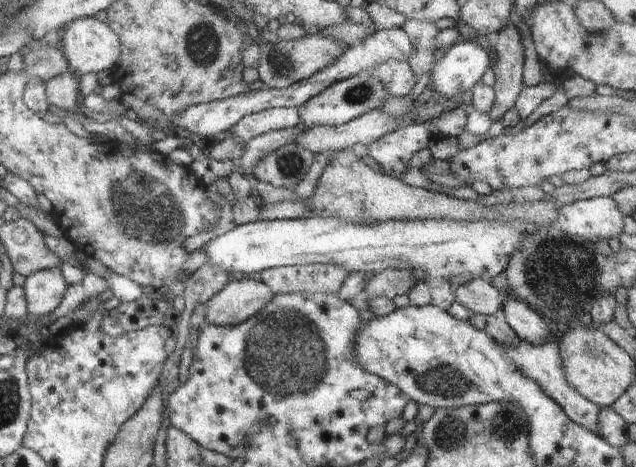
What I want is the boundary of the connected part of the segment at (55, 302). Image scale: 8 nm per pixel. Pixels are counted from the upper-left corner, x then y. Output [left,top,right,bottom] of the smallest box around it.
[23,269,69,317]

